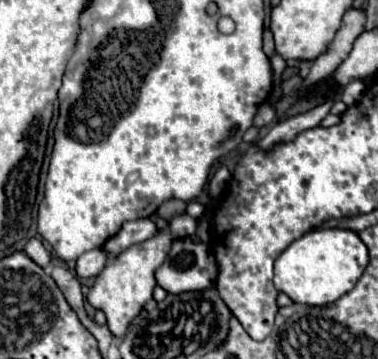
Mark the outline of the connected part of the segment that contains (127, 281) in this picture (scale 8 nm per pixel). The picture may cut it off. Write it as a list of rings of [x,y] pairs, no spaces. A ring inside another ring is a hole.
[[[176,214],[176,216],[172,216],[168,220],[166,228],[160,228],[150,240],[146,240],[142,244],[136,244],[136,246],[130,246],[128,250],[120,252],[120,256],[108,260],[106,268],[98,274],[96,284],[88,292],[88,302],[94,308],[104,310],[104,314],[108,318],[108,326],[110,326],[110,330],[112,330],[112,334],[116,338],[122,338],[126,334],[130,320],[134,316],[138,316],[140,310],[142,310],[142,306],[152,298],[152,290],[156,286],[154,272],[164,262],[164,258],[170,252],[172,244],[176,240],[180,240],[180,238],[192,236],[196,232],[196,224],[198,222],[194,218],[190,218],[188,214]]]

